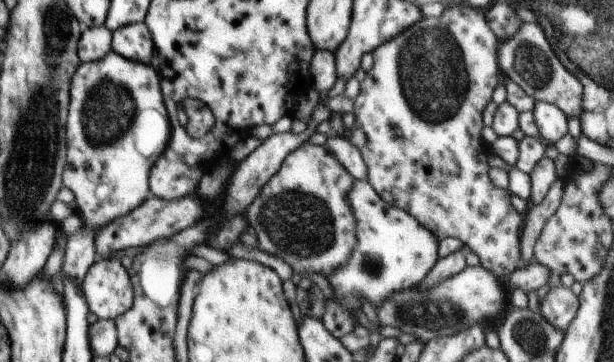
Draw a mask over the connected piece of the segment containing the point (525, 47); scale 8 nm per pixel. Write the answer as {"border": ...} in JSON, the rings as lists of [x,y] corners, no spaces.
{"border":[[[521,24],[513,38],[501,42],[498,60],[503,77],[511,78],[535,101],[554,104],[567,118],[580,118],[583,114],[583,84],[555,56],[545,32],[541,32],[537,24]]]}

